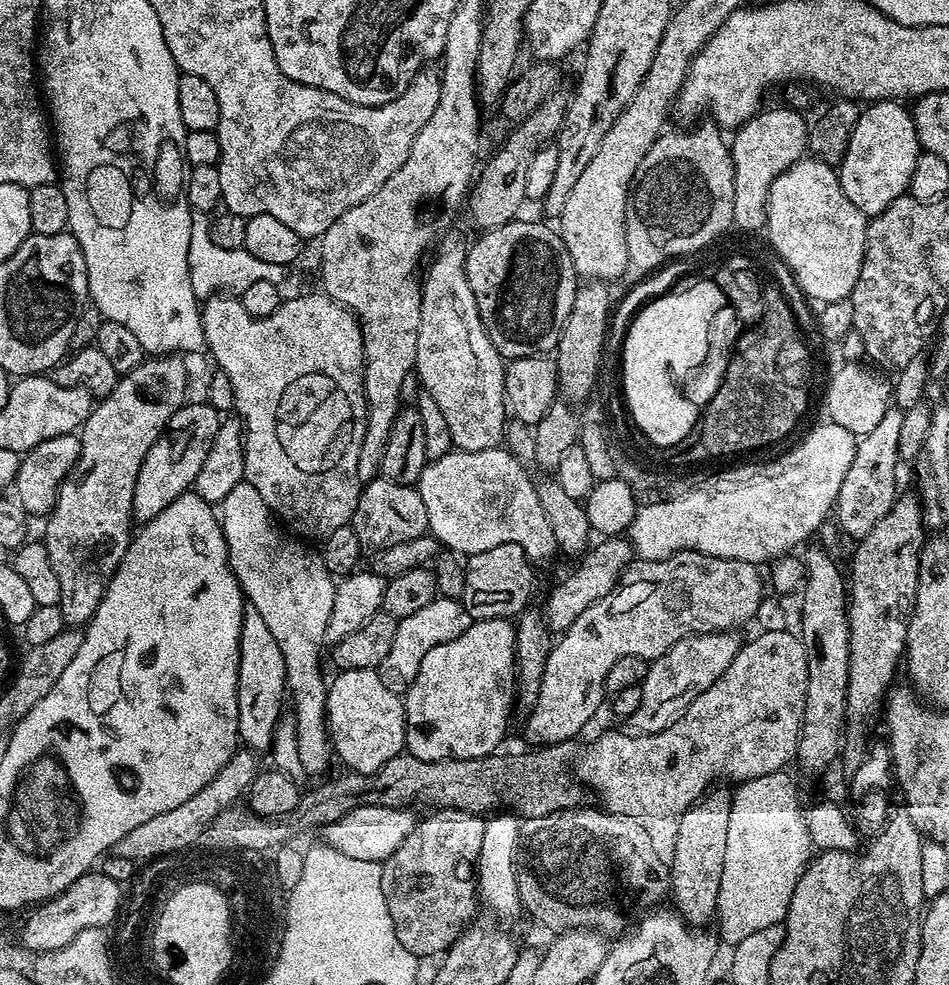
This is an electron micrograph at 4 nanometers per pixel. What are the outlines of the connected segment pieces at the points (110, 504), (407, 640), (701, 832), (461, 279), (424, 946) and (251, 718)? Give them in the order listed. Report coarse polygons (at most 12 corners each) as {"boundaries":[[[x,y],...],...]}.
{"boundaries":[[[180,354],[123,373],[84,420],[42,533],[65,625],[132,543],[134,482],[185,403]],[[440,596],[399,621],[382,665],[386,686],[407,692],[429,650],[472,623]],[[716,786],[675,821],[670,888],[681,916],[717,915],[732,792]],[[448,248],[420,290],[415,375],[453,449],[504,436],[505,361]],[[442,808],[381,870],[398,941],[439,957],[476,919],[485,821]],[[245,607],[239,739],[267,753],[286,704],[286,663],[265,619]]]}

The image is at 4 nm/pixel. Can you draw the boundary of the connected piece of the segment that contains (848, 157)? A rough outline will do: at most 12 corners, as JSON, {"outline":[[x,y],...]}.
{"outline":[[895,100],[861,111],[838,165],[869,218],[907,193],[922,151]]}

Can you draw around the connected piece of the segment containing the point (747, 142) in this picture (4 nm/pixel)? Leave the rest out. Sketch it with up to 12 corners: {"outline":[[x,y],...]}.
{"outline":[[791,106],[756,113],[730,136],[735,227],[767,223],[769,188],[808,152]]}

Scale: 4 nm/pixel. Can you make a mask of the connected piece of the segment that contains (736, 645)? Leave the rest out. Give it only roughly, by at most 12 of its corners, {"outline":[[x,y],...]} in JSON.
{"outline":[[697,632],[651,661],[630,718],[666,730],[722,678],[742,643]]}

